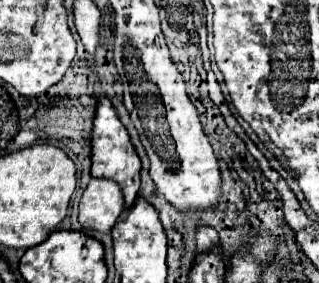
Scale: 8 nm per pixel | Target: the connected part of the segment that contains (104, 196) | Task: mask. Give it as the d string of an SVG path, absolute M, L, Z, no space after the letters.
M92 178L80 200L82 228L110 234L118 216L124 210L124 196L120 186L108 178Z

